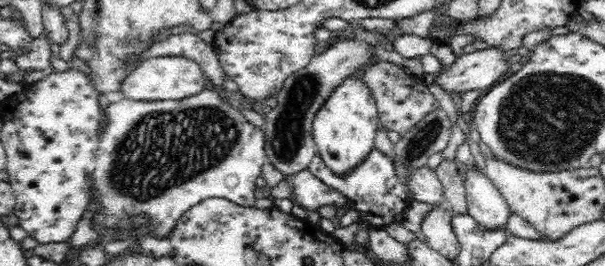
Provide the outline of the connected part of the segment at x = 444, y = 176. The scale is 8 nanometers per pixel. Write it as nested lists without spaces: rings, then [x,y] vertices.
[[[456,159],[445,160],[435,170],[443,187],[443,203],[454,214],[468,214],[468,205],[461,166]]]

